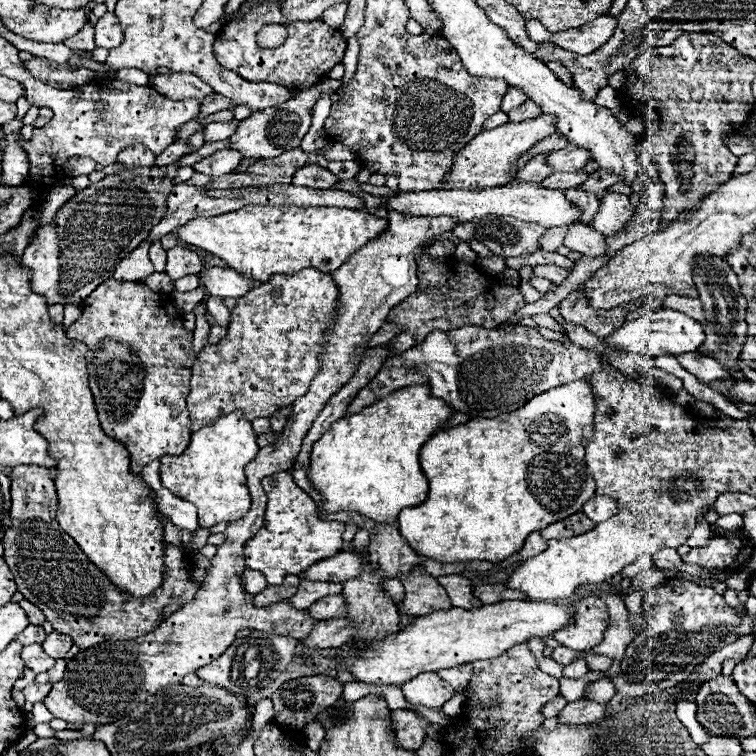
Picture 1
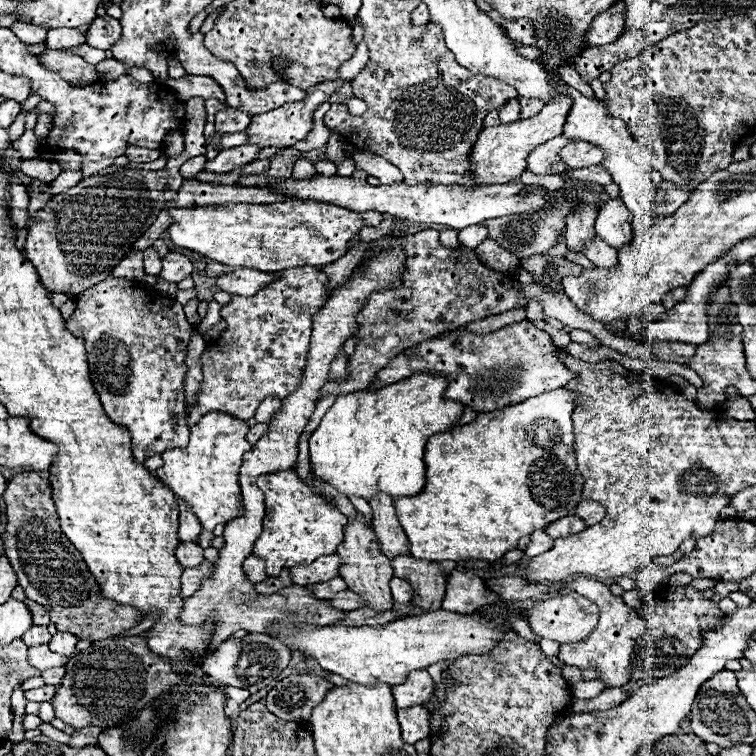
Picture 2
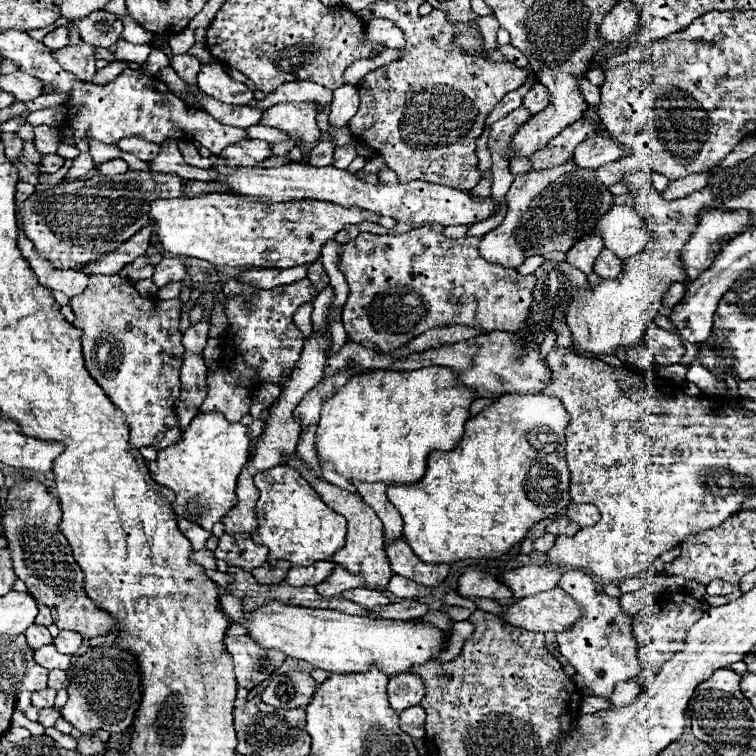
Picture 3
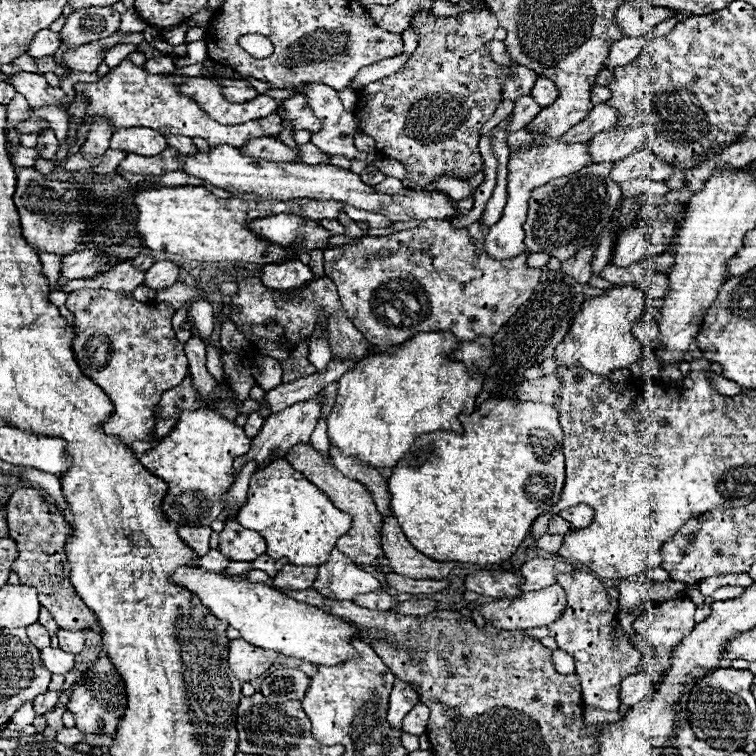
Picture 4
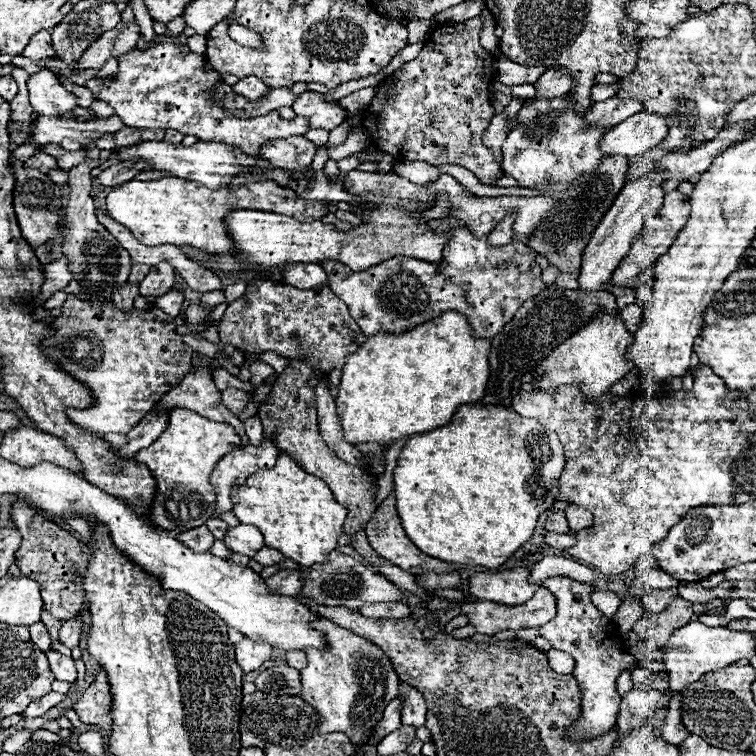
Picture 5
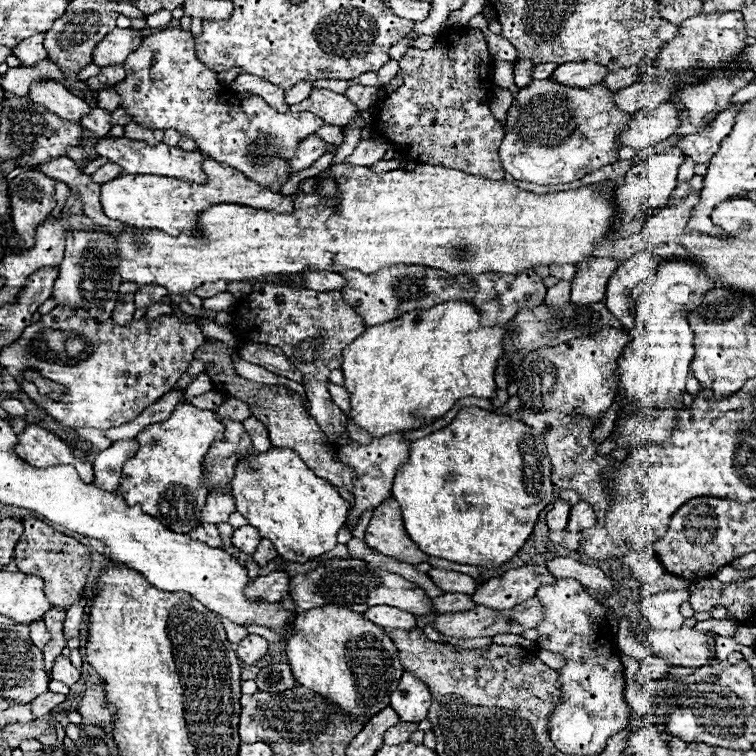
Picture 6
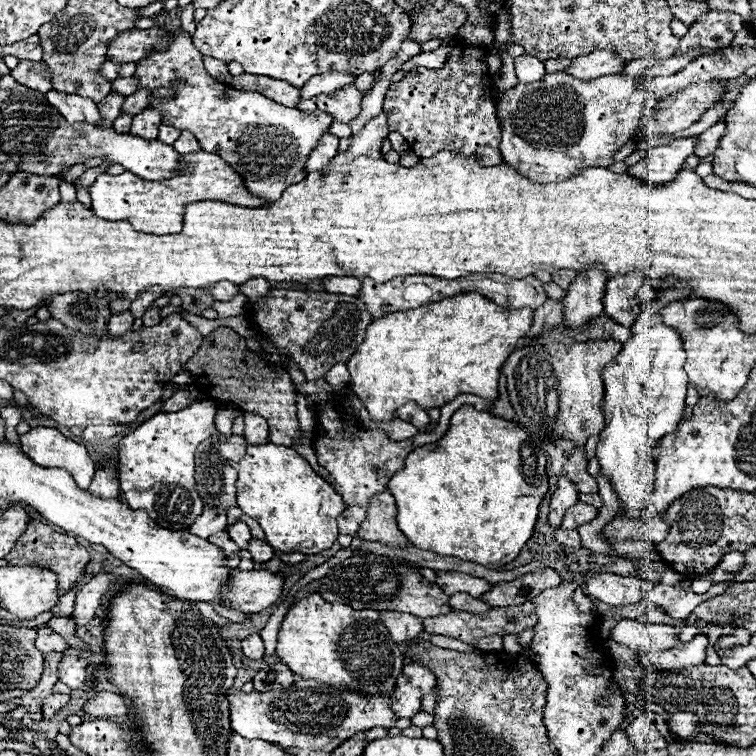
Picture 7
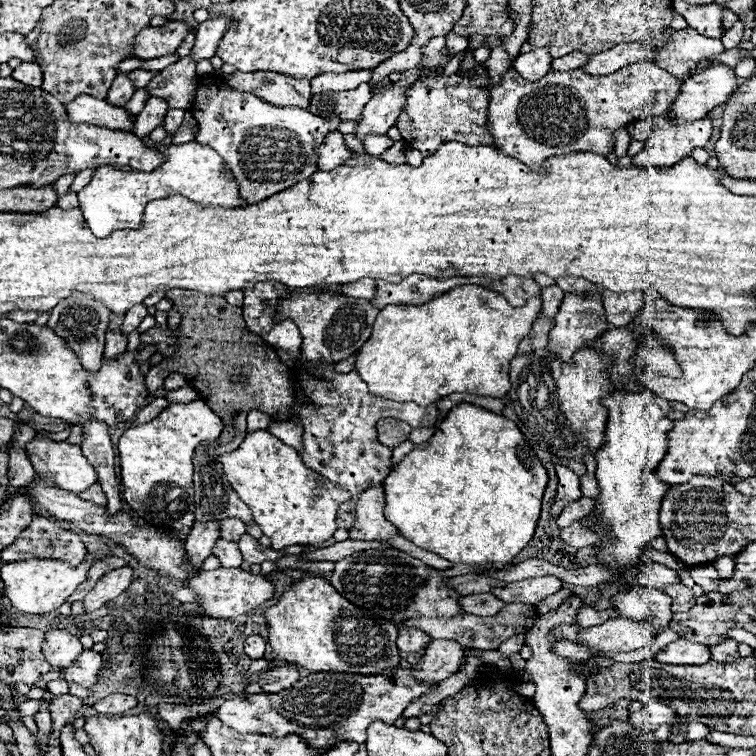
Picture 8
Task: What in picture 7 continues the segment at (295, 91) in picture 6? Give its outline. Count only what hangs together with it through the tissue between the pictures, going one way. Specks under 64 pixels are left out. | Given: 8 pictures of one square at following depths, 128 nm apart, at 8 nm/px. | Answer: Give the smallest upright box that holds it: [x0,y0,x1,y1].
[302,72,356,98]

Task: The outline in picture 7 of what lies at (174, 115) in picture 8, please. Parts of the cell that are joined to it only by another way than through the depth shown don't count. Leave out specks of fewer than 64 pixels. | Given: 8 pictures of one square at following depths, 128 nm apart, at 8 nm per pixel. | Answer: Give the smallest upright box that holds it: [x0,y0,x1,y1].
[158,124,180,144]

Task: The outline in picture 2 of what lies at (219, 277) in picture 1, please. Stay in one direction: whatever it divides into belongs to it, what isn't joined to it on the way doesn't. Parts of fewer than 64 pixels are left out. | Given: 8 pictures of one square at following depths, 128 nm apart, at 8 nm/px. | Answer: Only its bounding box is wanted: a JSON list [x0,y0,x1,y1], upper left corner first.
[218,268,280,296]

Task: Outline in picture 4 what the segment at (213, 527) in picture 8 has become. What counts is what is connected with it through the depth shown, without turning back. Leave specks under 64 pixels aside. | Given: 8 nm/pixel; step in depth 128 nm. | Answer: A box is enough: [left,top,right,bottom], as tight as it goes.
[232,396,322,478]

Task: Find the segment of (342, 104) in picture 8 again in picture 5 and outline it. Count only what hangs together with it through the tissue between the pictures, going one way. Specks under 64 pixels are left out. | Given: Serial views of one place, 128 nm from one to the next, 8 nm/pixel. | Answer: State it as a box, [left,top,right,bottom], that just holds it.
[292,90,346,130]

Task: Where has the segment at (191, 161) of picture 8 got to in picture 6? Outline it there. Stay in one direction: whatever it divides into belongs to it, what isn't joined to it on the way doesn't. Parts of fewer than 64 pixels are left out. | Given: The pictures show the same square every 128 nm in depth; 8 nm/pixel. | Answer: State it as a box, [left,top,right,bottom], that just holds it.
[100,158,294,236]

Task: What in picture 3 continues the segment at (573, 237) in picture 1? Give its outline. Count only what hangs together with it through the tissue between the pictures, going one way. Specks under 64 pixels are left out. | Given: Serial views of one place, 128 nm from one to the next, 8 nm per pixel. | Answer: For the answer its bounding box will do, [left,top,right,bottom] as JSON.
[594,250,624,278]

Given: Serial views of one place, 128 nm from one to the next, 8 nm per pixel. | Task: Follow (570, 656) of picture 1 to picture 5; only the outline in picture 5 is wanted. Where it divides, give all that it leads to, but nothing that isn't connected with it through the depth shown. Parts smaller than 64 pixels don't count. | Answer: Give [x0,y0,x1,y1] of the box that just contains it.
[540,576,636,742]

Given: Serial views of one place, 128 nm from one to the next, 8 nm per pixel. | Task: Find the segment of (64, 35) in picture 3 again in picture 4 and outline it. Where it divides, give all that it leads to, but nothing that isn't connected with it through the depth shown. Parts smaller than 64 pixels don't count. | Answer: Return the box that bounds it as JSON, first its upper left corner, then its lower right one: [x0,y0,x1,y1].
[28,30,60,58]

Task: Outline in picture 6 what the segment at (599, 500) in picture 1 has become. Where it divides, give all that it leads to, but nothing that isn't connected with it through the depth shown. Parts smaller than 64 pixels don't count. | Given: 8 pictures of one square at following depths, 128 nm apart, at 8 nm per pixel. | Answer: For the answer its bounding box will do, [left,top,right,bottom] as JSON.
[568,502,596,532]

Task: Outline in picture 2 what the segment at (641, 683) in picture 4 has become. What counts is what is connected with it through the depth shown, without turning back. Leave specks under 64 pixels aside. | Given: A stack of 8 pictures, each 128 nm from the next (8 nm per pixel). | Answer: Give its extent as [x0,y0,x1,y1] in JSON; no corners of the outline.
[570,688,628,712]

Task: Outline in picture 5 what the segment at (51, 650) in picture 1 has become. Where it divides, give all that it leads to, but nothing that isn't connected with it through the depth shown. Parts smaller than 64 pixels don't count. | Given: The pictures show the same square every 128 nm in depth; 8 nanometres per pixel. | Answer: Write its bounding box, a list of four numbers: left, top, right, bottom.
[60,618,82,648]

